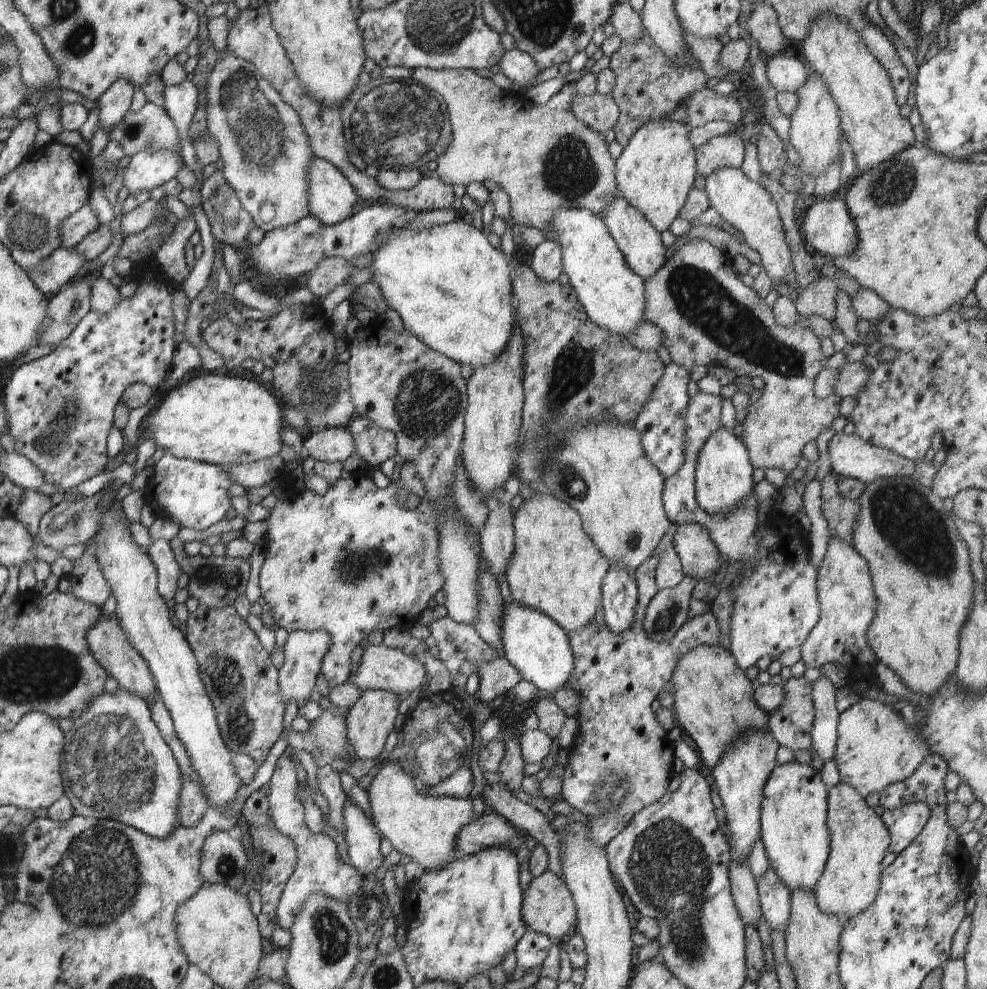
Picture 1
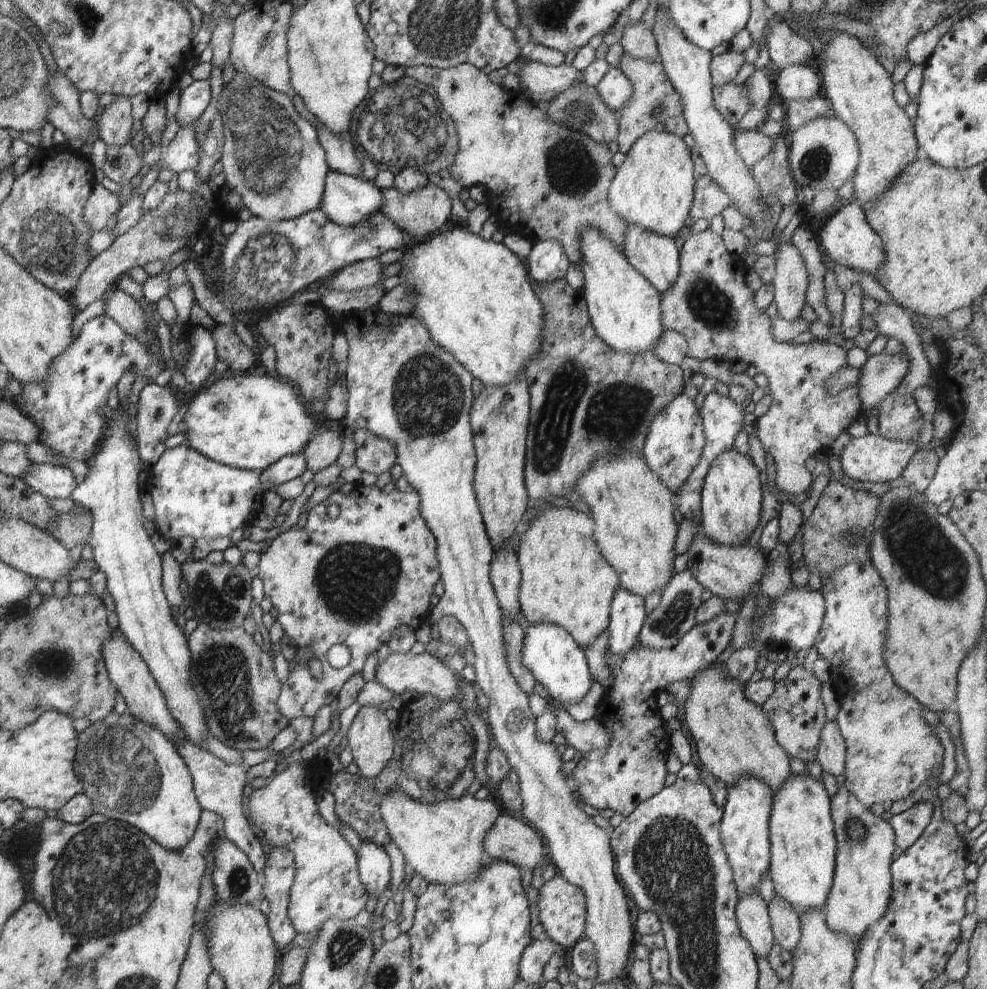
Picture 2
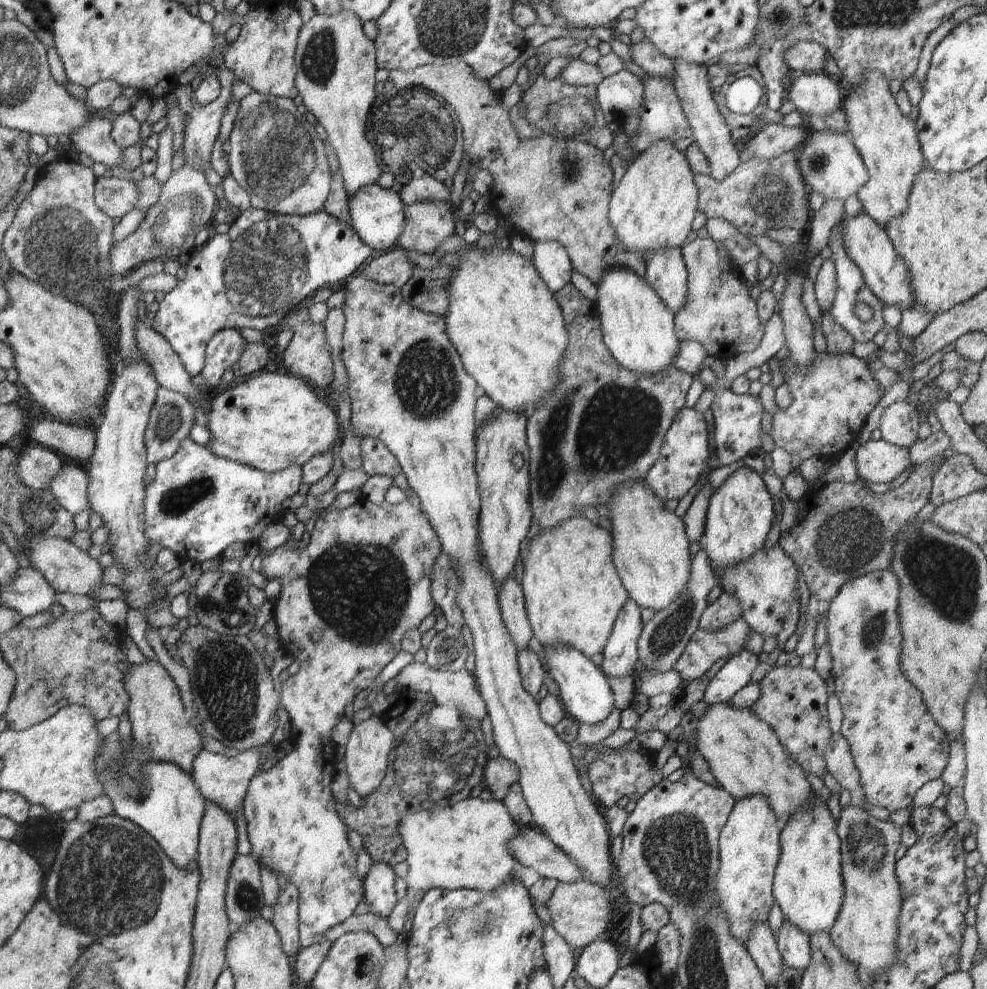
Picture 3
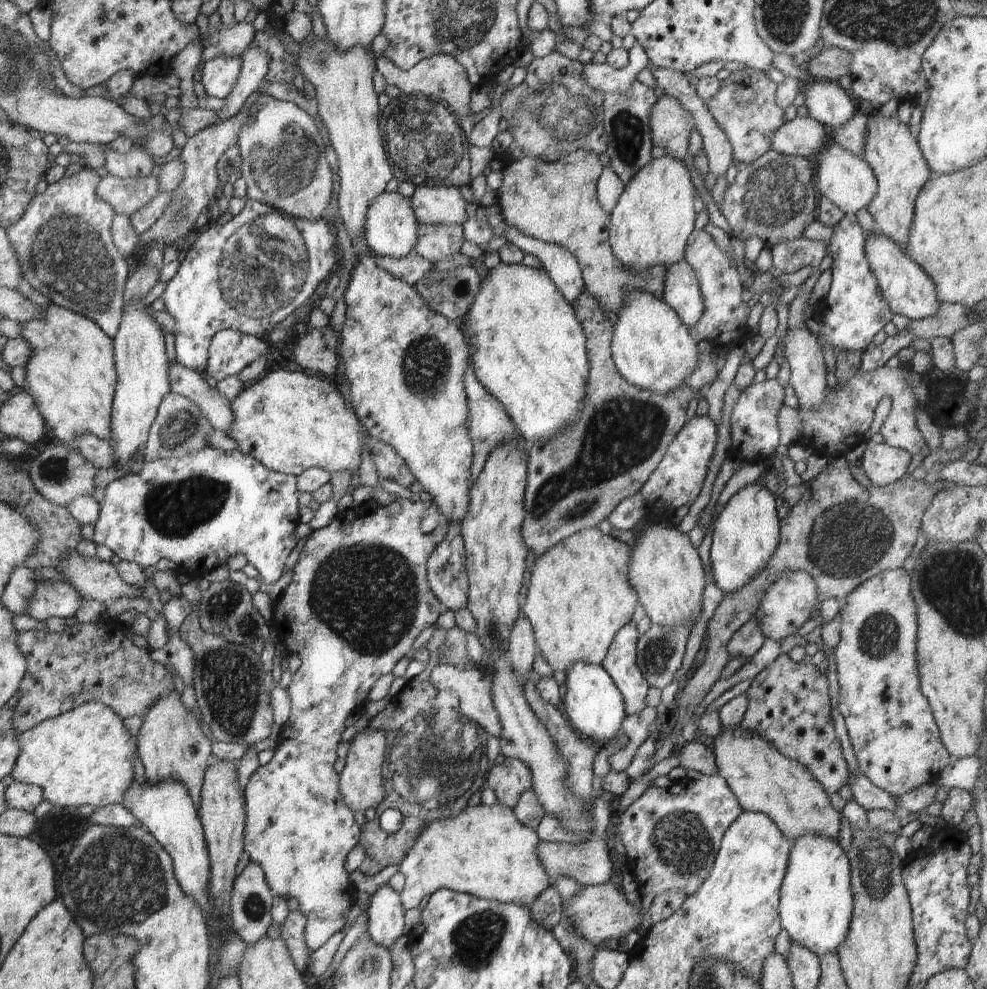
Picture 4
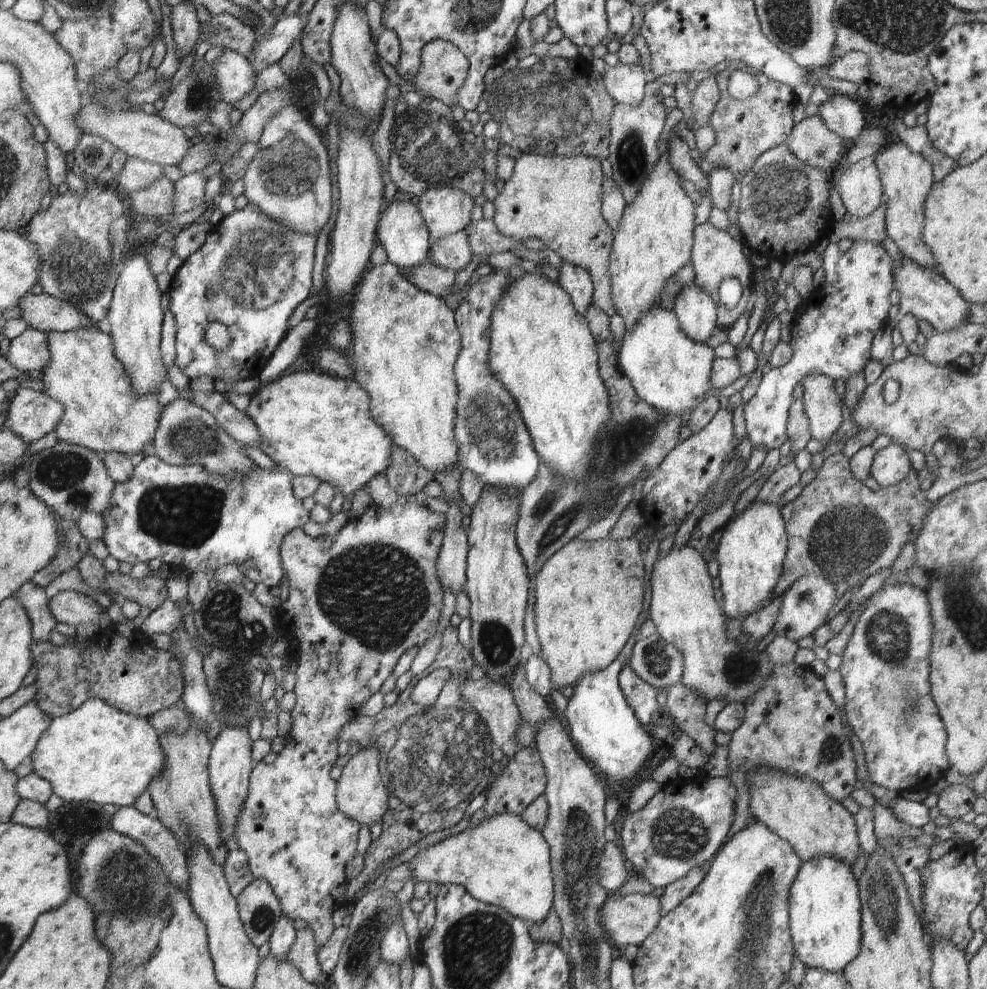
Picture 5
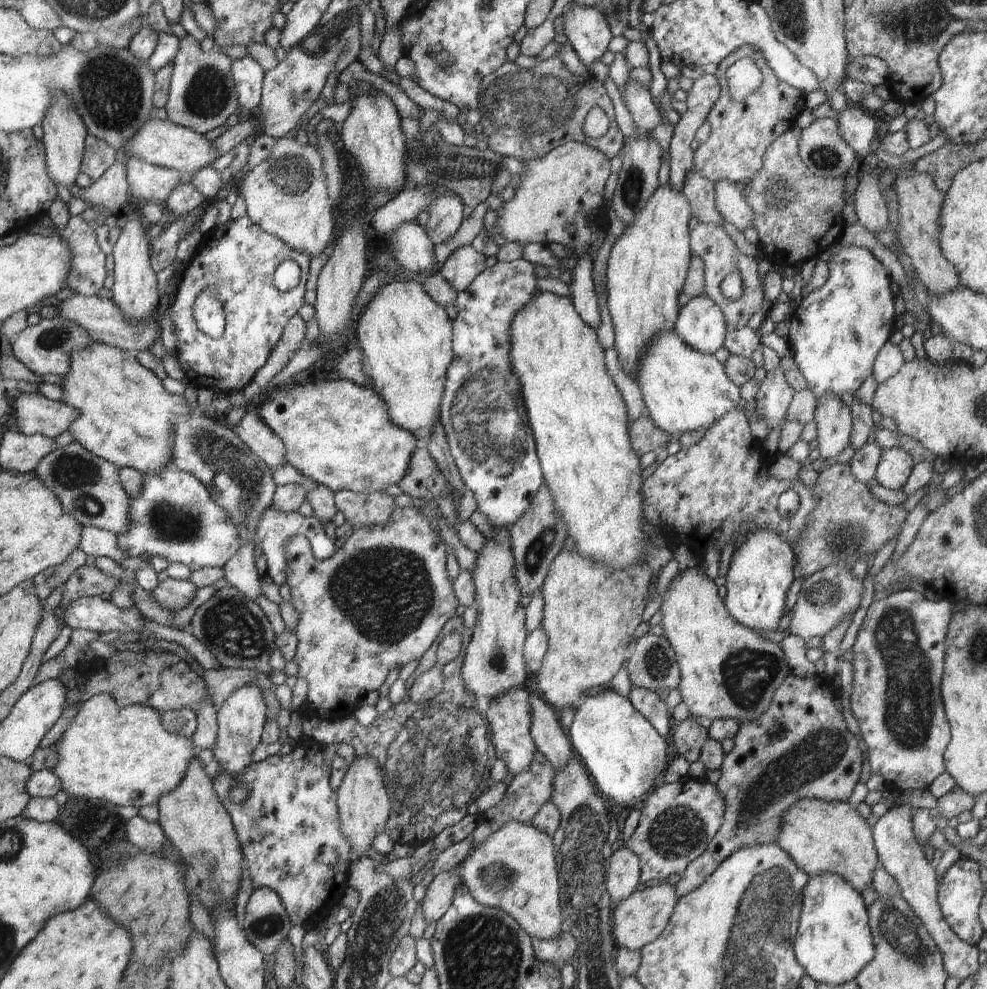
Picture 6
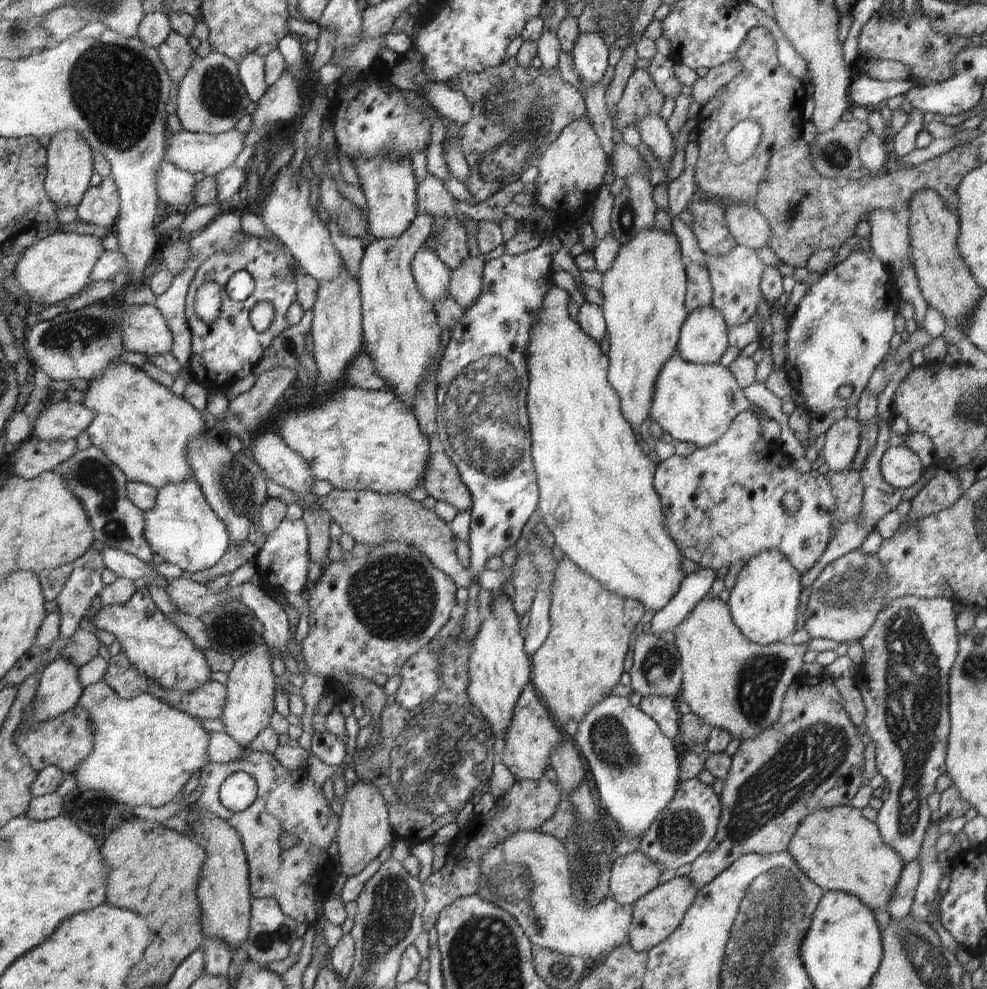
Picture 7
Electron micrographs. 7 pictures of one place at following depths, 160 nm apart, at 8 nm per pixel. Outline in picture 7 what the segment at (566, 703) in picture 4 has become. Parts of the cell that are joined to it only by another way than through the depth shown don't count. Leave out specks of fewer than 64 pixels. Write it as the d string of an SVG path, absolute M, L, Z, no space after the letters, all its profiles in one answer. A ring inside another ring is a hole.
M608 695L589 710L578 723L576 734L571 738L579 754L588 760L594 776L603 808L620 824L626 836L643 836L663 808L677 791L680 763L672 741L666 738L660 727L638 707L632 706L628 697Z

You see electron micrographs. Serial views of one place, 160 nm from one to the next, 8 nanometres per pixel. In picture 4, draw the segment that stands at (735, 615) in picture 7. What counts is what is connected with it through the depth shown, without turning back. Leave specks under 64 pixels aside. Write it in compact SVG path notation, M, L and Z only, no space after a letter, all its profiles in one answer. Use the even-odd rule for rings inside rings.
M756 482L736 492L718 513L709 556L716 586L724 594L738 592L758 574L758 570L764 571L768 566L767 560L777 549L781 520L776 512L775 497Z

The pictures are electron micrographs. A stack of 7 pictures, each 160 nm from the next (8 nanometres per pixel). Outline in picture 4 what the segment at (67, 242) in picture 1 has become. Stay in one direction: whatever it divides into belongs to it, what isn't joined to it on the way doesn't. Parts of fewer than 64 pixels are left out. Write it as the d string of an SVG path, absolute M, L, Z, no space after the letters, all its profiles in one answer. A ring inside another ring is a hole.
M108 174L101 178L96 194L114 208L114 213L129 217L159 196L160 182L159 178L154 176L140 180L118 179Z

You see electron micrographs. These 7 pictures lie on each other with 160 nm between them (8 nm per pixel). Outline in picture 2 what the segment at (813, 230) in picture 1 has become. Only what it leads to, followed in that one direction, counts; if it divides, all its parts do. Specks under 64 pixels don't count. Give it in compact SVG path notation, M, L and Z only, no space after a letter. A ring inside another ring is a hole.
M857 201L850 202L846 206L839 206L818 230L818 238L820 238L822 246L820 248L825 258L834 260L837 265L872 276L883 265L885 252L880 237L866 222L864 208Z

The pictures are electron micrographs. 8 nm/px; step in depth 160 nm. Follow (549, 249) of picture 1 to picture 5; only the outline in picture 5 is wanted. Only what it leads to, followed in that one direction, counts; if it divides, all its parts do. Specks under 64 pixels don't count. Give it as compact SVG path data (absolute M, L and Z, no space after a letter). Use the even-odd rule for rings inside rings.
M563 261L558 283L570 295L576 312L584 317L592 303L593 282L590 273L578 265Z

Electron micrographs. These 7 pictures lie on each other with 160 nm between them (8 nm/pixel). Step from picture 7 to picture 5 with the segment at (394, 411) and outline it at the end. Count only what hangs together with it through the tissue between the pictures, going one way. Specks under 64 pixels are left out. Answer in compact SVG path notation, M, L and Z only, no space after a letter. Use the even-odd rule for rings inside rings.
M296 371L286 374L279 379L274 379L271 383L263 385L254 391L251 394L250 402L244 413L254 421L255 427L258 429L258 432L260 432L261 441L259 449L277 464L278 469L290 471L294 477L306 475L315 476L322 483L331 484L334 488L341 488L343 497L350 498L352 494L355 494L356 490L363 488L374 475L385 472L385 468L389 467L390 464L391 448L394 446L391 437L389 437L382 430L382 427L376 424L374 419L369 415L369 404L370 399L368 393L363 388L360 388L358 383L352 379L348 380L336 376L334 378L334 375L329 373Z

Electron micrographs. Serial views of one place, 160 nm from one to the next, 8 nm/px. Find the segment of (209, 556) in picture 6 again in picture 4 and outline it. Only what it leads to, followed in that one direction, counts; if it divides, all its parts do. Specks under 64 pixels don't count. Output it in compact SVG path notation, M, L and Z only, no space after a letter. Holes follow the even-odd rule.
M211 447L184 458L155 459L141 465L139 473L114 480L104 489L93 543L106 546L122 561L134 562L144 571L155 569L161 559L166 559L176 566L184 566L188 572L196 572L198 568L204 574L227 564L230 557L242 554L266 584L274 585L281 578L286 571L286 558L299 541L296 528L301 523L300 492L294 475L270 470L239 450L223 452Z

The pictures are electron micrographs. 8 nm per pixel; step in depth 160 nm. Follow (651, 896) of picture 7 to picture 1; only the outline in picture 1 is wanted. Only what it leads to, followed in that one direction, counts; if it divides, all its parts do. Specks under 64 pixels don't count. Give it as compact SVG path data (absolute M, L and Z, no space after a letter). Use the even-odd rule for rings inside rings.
M545 870L540 876L533 877L530 884L525 886L523 895L521 913L529 930L560 940L575 932L577 910L572 893L563 878L550 870Z

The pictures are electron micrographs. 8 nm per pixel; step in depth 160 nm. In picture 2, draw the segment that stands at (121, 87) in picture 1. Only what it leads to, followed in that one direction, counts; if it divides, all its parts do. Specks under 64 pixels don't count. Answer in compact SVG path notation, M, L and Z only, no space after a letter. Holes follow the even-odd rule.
M118 95L113 102L104 107L104 112L97 121L100 140L110 146L128 144L126 142L134 124L133 119L130 98Z

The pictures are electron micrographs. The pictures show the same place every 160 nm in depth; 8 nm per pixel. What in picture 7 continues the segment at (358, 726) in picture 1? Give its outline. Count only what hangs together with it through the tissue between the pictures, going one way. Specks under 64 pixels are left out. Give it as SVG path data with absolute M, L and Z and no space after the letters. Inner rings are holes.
M358 779L353 786L347 787L342 804L343 813L340 816L336 840L339 846L341 872L350 878L360 874L364 867L376 859L378 854L396 838L389 822L388 806L374 783Z

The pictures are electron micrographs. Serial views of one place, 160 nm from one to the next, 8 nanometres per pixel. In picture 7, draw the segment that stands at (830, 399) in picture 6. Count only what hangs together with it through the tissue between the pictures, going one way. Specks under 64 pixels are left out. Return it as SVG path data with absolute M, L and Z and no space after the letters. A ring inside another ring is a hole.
M843 413L841 419L835 421L825 433L822 460L828 464L830 471L850 469L861 437L860 422Z

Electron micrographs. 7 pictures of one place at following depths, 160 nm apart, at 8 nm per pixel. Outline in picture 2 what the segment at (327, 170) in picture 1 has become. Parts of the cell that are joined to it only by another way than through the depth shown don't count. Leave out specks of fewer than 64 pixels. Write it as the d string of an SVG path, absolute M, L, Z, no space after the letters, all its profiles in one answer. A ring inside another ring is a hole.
M330 169L326 173L324 192L319 208L334 224L351 227L362 221L372 220L371 216L380 211L383 196L373 181L339 173Z

